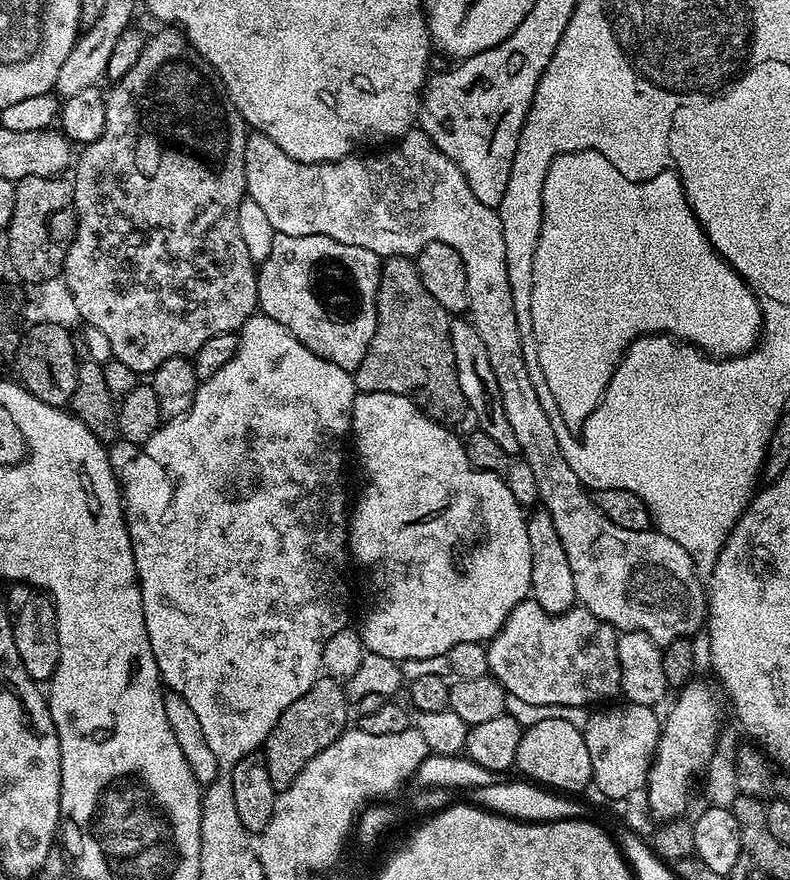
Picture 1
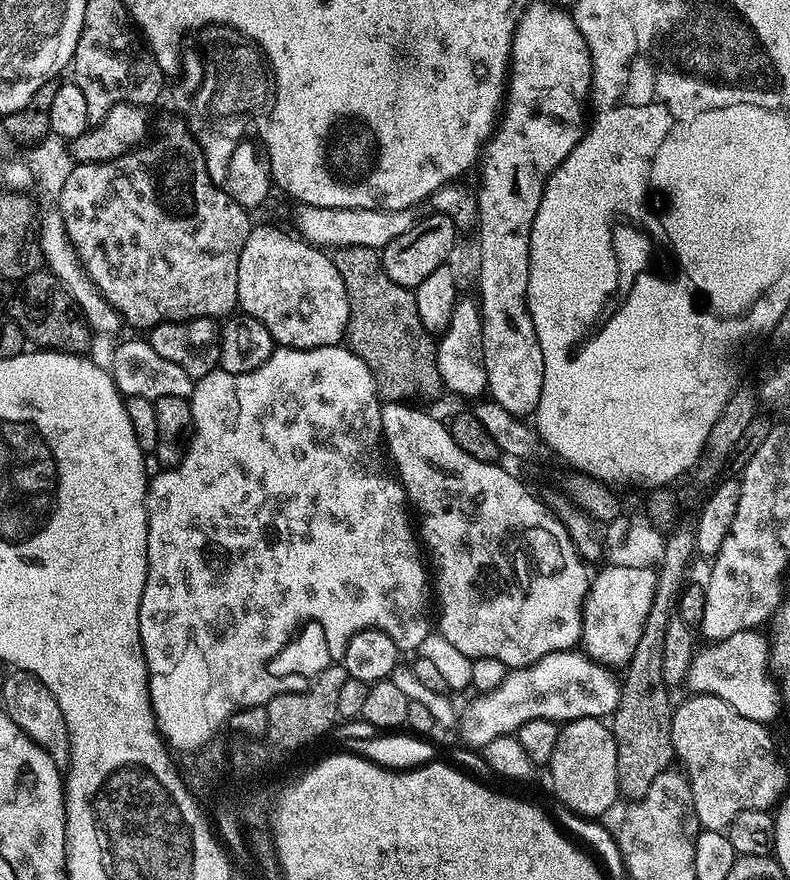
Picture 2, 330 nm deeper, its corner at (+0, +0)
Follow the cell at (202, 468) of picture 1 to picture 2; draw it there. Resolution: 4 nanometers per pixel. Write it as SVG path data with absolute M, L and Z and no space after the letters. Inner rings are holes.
M276 346L270 358L252 372L230 374L217 370L195 381L190 403L194 430L188 453L177 468L157 471L157 476L153 475L148 482L148 573L141 602L144 616L180 616L180 608L188 608L188 596L224 596L224 604L232 604L228 612L232 612L232 616L256 616L256 624L264 624L264 636L272 640L272 652L280 652L280 656L272 660L272 692L278 694L282 694L280 688L289 688L291 692L306 691L309 681L326 670L329 664L343 661L347 643L367 628L384 631L401 653L417 650L430 632L430 576L424 573L424 564L420 561L422 548L413 521L412 524L408 521L410 505L404 488L386 463L380 417L382 401L376 395L376 383L366 362L362 362L362 358L354 355L347 346Z

